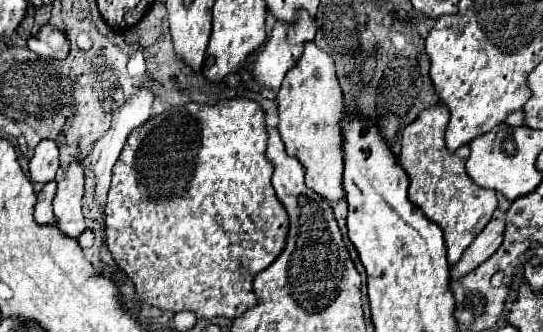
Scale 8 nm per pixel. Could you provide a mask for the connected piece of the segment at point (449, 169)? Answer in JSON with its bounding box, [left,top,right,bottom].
[400,104,498,264]

